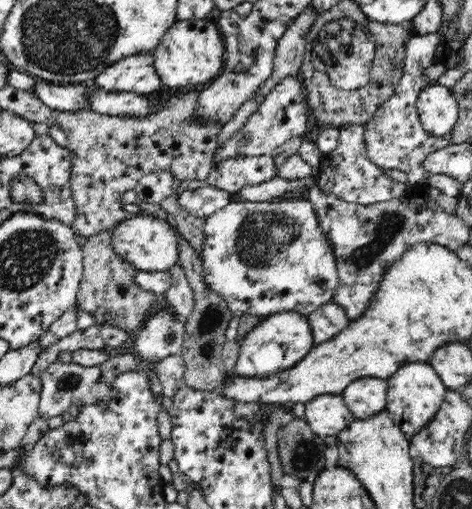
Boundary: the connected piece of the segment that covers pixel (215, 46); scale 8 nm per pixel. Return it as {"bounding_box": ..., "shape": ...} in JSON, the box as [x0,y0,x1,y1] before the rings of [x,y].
{"bounding_box":[152,19,225,87],"shape":[[[210,19],[178,20],[152,51],[154,67],[168,87],[203,87],[220,76],[225,64],[225,41],[218,25]]]}

